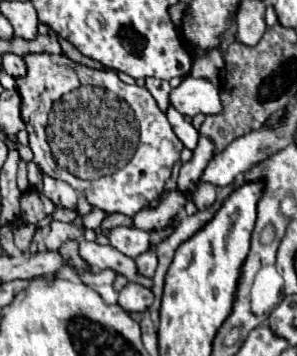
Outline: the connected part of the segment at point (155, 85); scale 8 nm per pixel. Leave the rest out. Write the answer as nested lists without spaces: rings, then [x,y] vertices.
[[[146,78],[146,88],[148,92],[154,96],[154,100],[158,102],[158,106],[162,108],[162,112],[166,112],[168,108],[168,96],[170,96],[170,84],[166,80],[158,80],[158,78]]]

